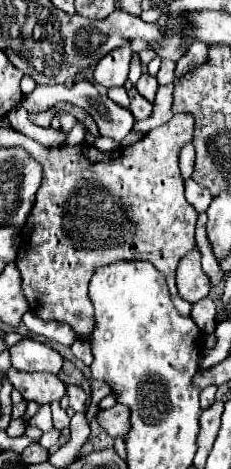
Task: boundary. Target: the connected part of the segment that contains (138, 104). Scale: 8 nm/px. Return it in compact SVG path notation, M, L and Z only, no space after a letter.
M131 88L131 90L129 90L129 98L131 98L131 106L129 106L129 110L133 112L135 120L147 120L147 118L151 116L153 104L147 102L147 100L137 92L137 88Z

